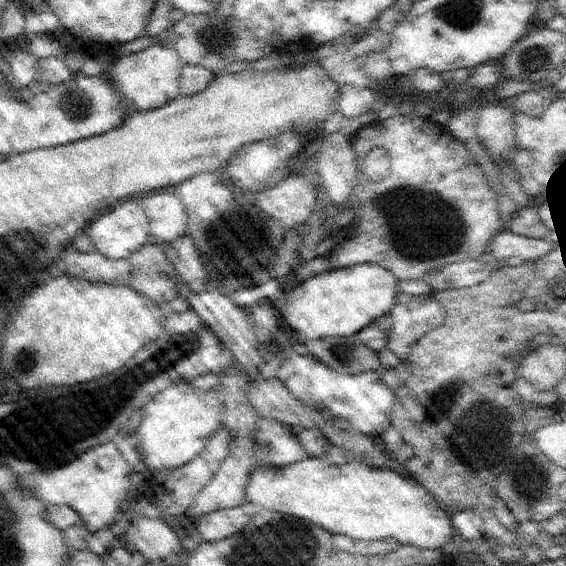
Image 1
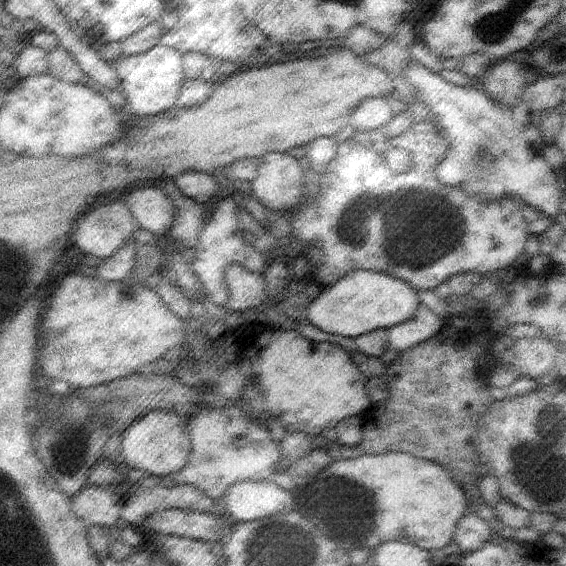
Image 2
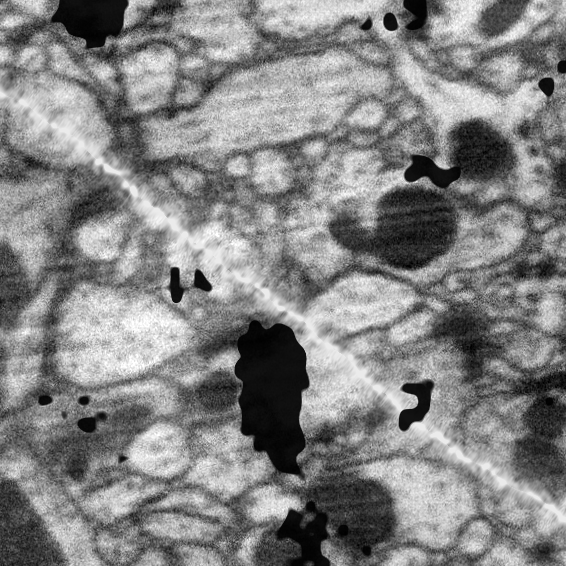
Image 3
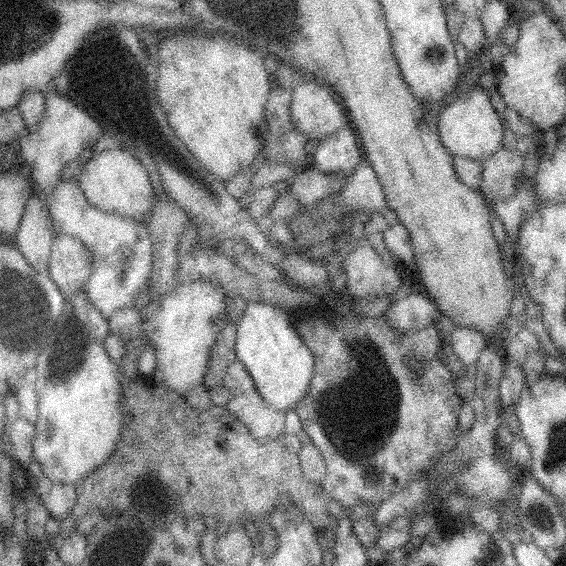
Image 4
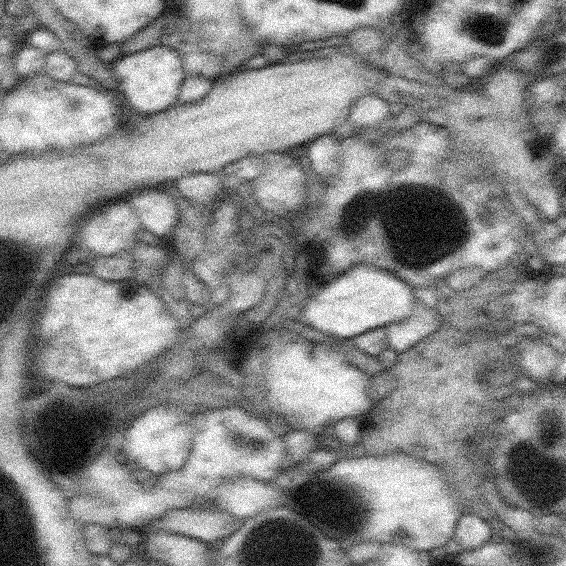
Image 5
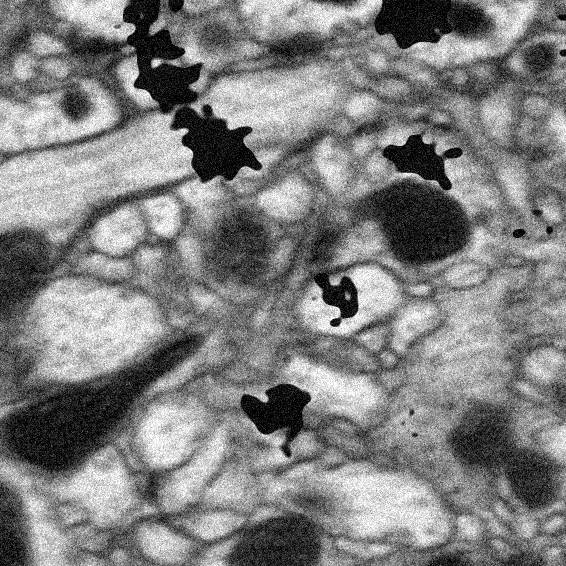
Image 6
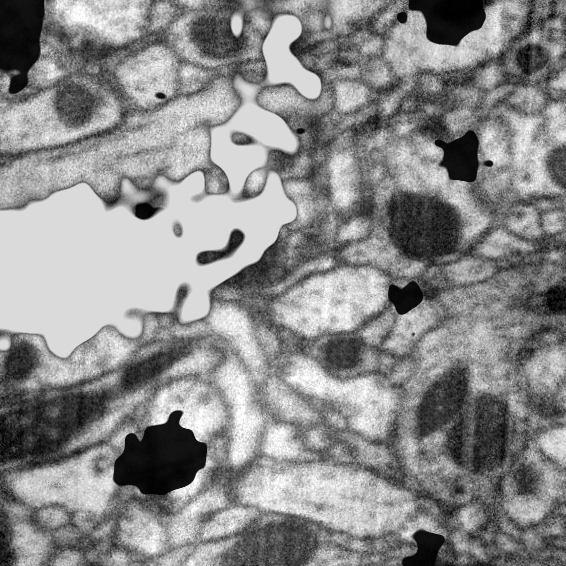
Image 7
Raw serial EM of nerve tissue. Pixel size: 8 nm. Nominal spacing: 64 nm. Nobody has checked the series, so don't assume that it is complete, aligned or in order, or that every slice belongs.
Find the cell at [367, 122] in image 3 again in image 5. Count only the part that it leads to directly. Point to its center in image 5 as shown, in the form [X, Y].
[371, 109]

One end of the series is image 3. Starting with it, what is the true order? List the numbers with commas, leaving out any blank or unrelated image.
3, 2, 5, 4, 6, 1, 7

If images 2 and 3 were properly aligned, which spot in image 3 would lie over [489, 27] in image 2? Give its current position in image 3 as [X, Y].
[484, 23]

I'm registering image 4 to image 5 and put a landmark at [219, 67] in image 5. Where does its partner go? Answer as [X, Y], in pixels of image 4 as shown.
[490, 194]

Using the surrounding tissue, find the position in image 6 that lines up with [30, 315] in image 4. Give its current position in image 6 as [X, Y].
[284, 538]

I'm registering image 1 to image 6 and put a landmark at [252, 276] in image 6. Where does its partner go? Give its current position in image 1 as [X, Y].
[252, 276]

